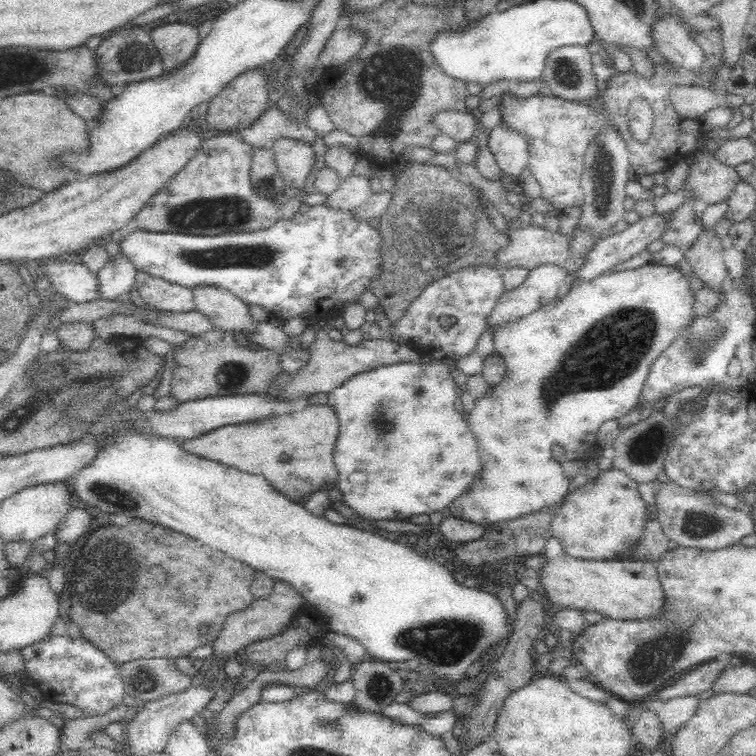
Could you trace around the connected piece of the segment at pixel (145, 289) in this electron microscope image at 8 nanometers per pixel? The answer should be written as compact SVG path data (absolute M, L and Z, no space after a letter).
M137 269L134 288L141 300L158 311L190 312L195 310L191 288Z

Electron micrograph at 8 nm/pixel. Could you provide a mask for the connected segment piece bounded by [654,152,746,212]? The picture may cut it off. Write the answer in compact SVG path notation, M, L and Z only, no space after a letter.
M692 153L694 160L690 164L686 185L680 192L668 193L654 203L658 212L678 208L692 191L696 199L713 205L730 199L746 177L738 172L736 165L720 161L712 154Z

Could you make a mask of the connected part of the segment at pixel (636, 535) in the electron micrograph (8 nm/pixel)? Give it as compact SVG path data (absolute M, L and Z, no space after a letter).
M616 468L600 472L588 482L575 487L564 497L560 510L553 515L551 530L560 541L565 554L580 560L615 559L631 548L642 537L646 517L646 503L636 489L637 483Z

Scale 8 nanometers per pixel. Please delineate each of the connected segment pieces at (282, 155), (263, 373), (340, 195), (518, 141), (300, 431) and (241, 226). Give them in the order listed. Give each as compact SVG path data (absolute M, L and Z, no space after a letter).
M280 137L272 144L278 170L290 189L304 189L308 176L318 164L312 143Z
M210 327L176 348L170 400L181 403L199 398L260 394L266 392L271 374L280 368L278 353L268 349L248 350L236 343L234 335Z
M351 172L343 178L343 182L334 194L330 195L326 204L338 205L346 209L358 208L373 194L371 178Z
M502 121L491 130L488 146L498 165L516 178L530 162L530 137L527 132Z
M308 402L308 406L298 410L276 410L263 417L228 423L180 444L192 454L260 474L278 492L298 503L312 491L323 490L325 485L336 481L339 472L334 462L334 448L340 436L340 415L334 403Z
M232 134L199 142L191 157L160 186L134 216L141 230L157 233L220 234L252 230L278 220L272 203L252 193L249 168L253 147Z

